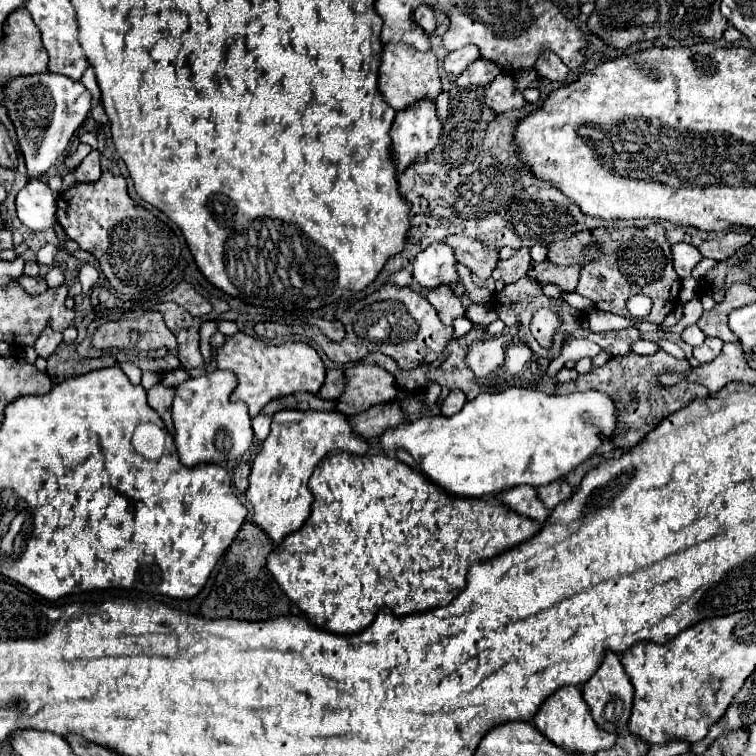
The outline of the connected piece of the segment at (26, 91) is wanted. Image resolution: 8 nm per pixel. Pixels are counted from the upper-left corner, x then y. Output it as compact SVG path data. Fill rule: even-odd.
M51 72L17 78L5 86L5 94L5 104L13 124L17 126L19 148L29 170L27 178L39 178L59 160L59 156L63 156L71 136L87 118L91 108L91 94L81 82Z

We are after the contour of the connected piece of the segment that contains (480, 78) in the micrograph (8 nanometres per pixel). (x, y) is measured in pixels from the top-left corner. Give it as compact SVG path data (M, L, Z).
M479 58L469 65L455 80L461 88L469 86L485 86L501 72L501 69L495 62Z

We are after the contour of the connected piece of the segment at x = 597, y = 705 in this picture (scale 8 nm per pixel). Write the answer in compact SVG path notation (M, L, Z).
M605 652L605 658L597 672L583 684L583 698L591 708L591 714L595 722L615 734L629 734L627 730L627 720L631 716L631 702L633 702L633 684L615 652Z

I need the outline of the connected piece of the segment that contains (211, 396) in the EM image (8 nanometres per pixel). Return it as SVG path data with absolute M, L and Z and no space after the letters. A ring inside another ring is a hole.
M213 370L203 376L191 378L175 388L173 422L175 422L175 446L185 466L197 466L205 462L221 464L225 460L239 458L253 440L253 428L248 408L243 401L231 401L231 394L239 384L235 372Z

